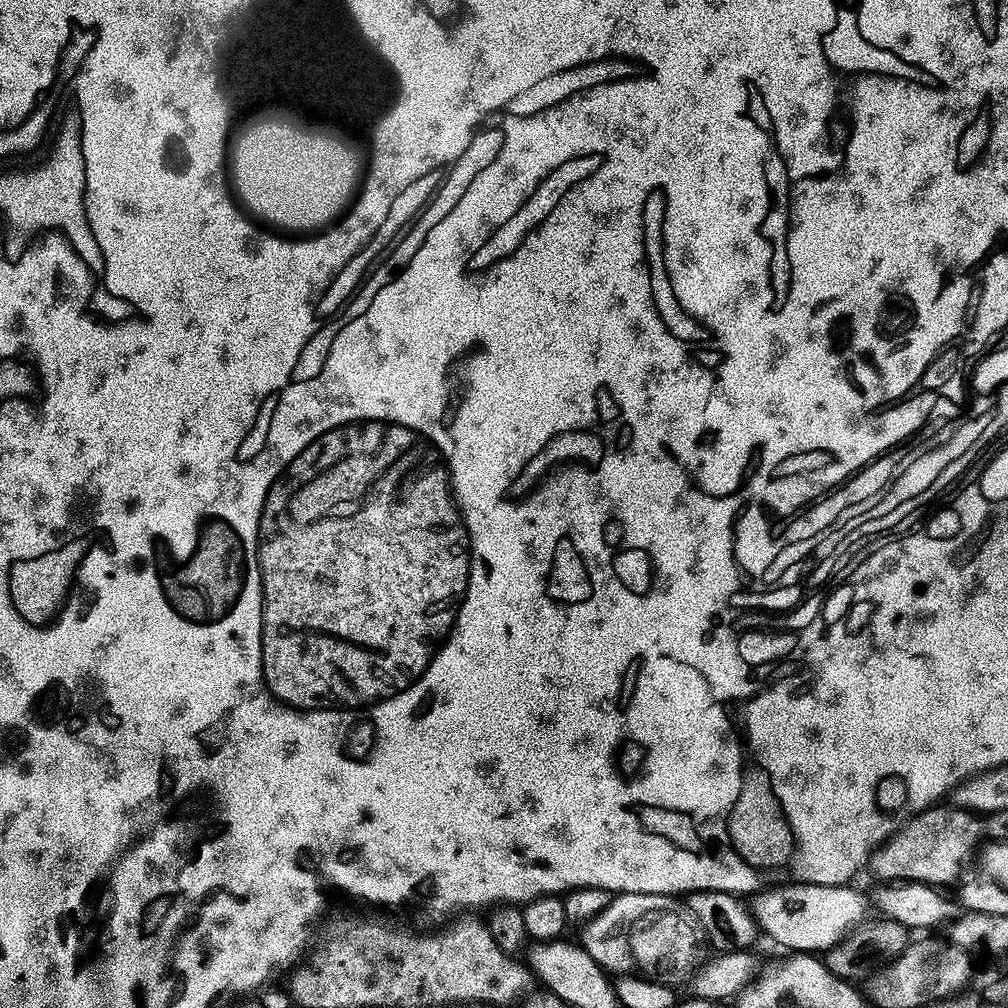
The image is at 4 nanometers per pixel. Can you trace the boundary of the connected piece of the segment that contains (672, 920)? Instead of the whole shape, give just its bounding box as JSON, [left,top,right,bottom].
[578,892,706,985]

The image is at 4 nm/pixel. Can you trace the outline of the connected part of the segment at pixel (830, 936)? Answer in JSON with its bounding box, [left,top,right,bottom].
[750,882,870,954]

